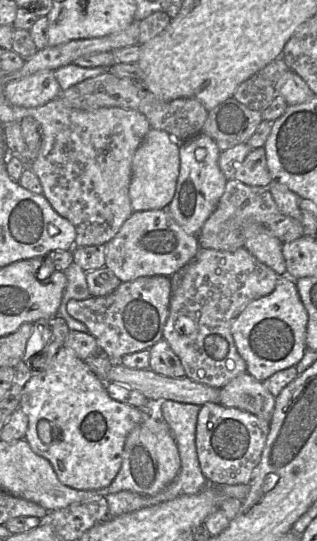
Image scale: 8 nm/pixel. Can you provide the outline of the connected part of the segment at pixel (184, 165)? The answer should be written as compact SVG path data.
M200 133L180 144L180 171L176 191L167 207L170 217L188 234L198 235L224 194L228 180L219 168L221 151L216 142Z

